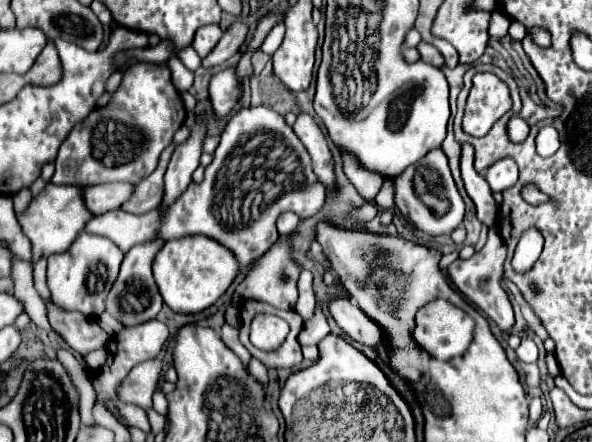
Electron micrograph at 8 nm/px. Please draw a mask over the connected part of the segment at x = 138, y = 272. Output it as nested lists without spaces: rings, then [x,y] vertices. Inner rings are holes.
[[[152,241],[152,243],[136,245],[124,255],[120,275],[118,275],[110,295],[106,299],[106,311],[112,313],[116,319],[120,319],[128,327],[134,327],[134,325],[146,323],[150,319],[156,319],[156,315],[160,313],[160,309],[164,305],[164,301],[158,293],[156,281],[152,277],[152,259],[162,245],[164,245],[164,241]]]

